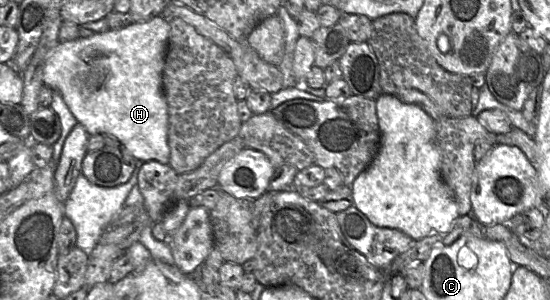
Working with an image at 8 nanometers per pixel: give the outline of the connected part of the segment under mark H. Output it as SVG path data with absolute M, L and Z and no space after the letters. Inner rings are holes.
M158 16L145 23L133 23L122 29L109 29L89 38L80 37L60 42L45 59L44 86L51 87L61 94L71 113L90 136L113 135L136 159L169 164L168 106L162 86L169 32L169 19Z

